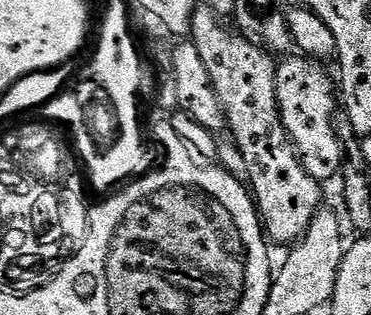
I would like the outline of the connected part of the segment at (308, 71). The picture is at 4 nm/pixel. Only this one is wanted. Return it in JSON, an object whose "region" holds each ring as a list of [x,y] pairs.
{"region":[[[286,56],[278,62],[276,100],[280,116],[294,148],[302,159],[308,176],[323,184],[337,179],[342,173],[344,147],[334,127],[336,117],[336,82],[321,61],[307,56]]]}

